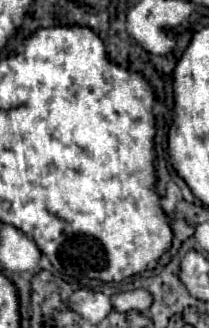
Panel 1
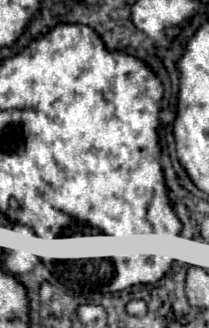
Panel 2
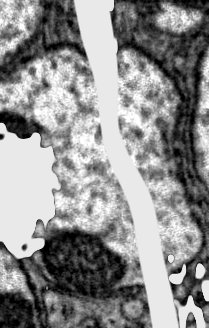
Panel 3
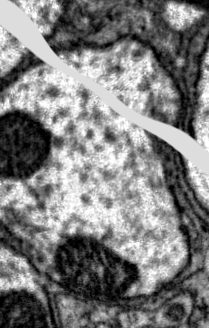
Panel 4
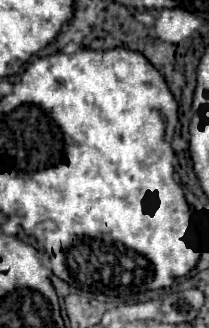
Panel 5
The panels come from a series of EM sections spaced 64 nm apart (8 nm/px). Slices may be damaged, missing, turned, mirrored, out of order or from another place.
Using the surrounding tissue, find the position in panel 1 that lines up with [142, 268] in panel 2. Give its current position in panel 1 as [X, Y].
[143, 260]

